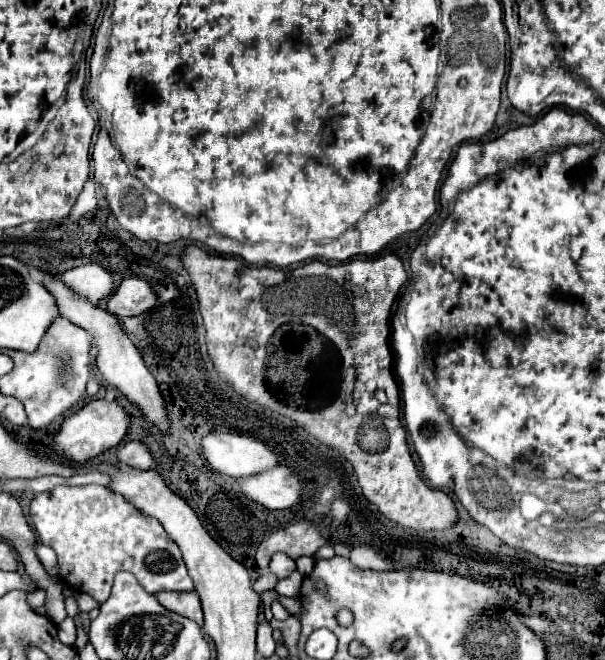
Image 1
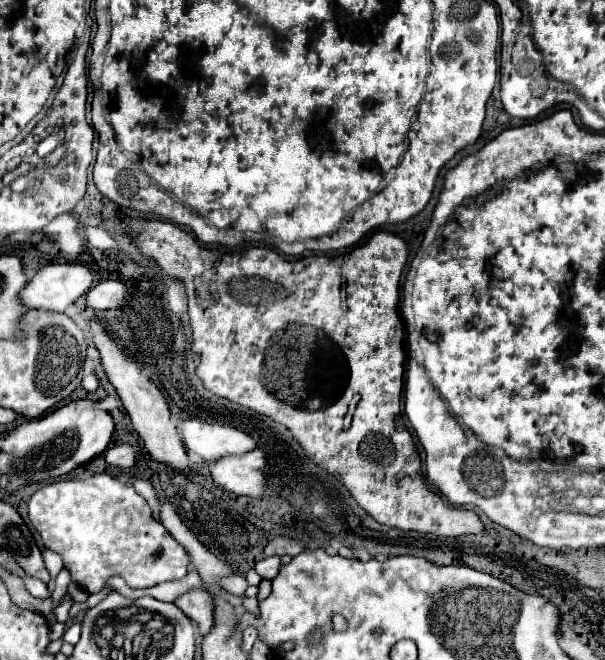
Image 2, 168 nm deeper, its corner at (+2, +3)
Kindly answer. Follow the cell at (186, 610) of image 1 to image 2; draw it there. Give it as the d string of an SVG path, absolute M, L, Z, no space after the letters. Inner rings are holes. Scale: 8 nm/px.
M193 589L193 591L187 591L185 595L181 595L175 603L187 617L191 617L199 625L201 635L207 635L213 629L213 623L215 623L213 595L209 595L207 591L201 591L201 589Z

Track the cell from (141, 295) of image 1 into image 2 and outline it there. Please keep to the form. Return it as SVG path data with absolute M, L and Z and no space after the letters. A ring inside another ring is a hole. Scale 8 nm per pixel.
M99 281L85 293L85 305L91 309L117 309L127 295L127 287L121 281Z

